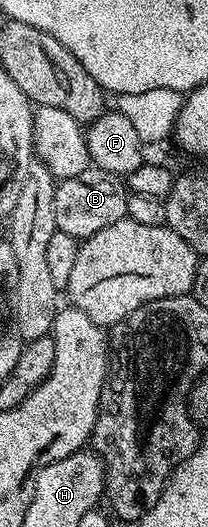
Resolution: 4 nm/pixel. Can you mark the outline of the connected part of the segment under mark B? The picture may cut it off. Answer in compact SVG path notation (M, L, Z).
M89 168L78 176L61 178L57 181L54 192L54 224L58 230L66 232L66 236L74 236L77 240L94 236L94 232L102 232L102 228L110 228L110 224L126 217L129 193L130 191L122 181L121 175L112 174L109 170Z

